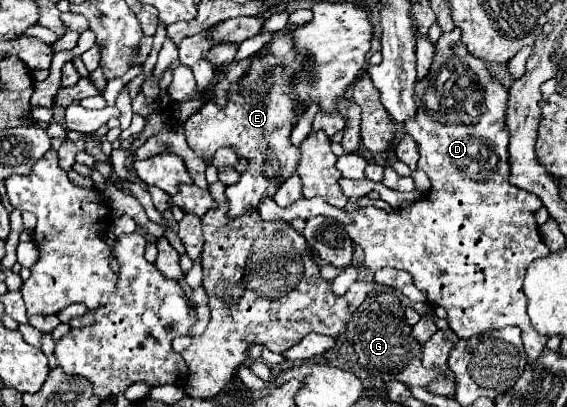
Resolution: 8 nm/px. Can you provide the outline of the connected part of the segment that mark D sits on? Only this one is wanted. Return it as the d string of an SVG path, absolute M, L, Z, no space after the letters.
M455 27L451 33L443 33L443 35L439 37L439 41L437 41L437 45L435 45L435 61L433 61L429 73L425 75L425 81L419 81L419 83L415 85L415 97L417 97L417 113L405 121L405 131L407 131L407 133L417 141L417 145L419 145L419 155L421 155L421 159L419 159L419 167L417 167L417 169L421 169L421 171L427 173L427 177L429 177L429 181L431 181L431 191L427 191L425 196L422 196L415 203L407 206L406 211L405 208L400 208L393 209L387 213L387 211L377 209L377 207L363 207L363 209L359 209L359 211L355 211L355 213L345 213L343 209L331 207L323 197L301 199L301 201L297 201L297 205L291 205L289 209L281 209L273 199L265 199L265 201L261 201L261 205L259 205L257 211L259 211L259 215L263 217L263 221L287 221L287 223L291 223L293 219L303 219L303 221L307 221L307 219L317 217L317 215L337 219L339 223L345 225L345 229L347 229L349 237L353 239L353 243L357 243L357 245L365 251L365 265L367 265L371 271L379 271L379 269L385 269L385 267L395 267L395 269L403 269L403 271L411 273L415 285L417 285L419 289L427 291L429 303L447 309L449 327L451 327L461 339L479 337L479 335L483 335L483 333L489 333L489 331L495 331L495 329L503 329L503 327L507 327L507 325L517 325L517 327L521 327L521 331L523 331L525 353L527 353L527 357L529 357L531 361L535 361L535 359L543 353L547 339L541 337L541 335L529 325L529 317L527 317L527 295L525 295L525 291L523 291L523 279L525 279L527 267L529 267L535 259L551 255L551 251L549 251L549 247L541 241L538 224L535 223L535 219L533 219L533 215L531 215L537 207L541 207L541 199L539 199L537 195L533 195L533 193L529 193L529 191L525 191L525 189L517 189L515 185L509 185L509 181L505 181L505 177L507 177L507 173L509 173L509 161L507 161L507 157L509 157L509 155L507 155L509 131L507 131L507 125L505 125L507 93L503 93L501 81L489 71L487 63L485 63L483 59L477 59L475 55L471 55L471 53L467 51L465 43L461 41L461 31Z

